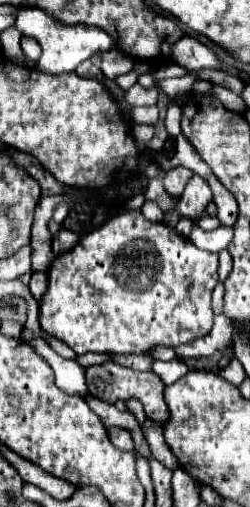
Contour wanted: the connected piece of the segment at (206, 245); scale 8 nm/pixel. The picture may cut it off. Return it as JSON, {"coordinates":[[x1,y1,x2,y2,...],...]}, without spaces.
{"coordinates":[[218,226,212,232,204,232,202,228,192,228,190,240,198,246,204,248,208,252,220,252,224,248,228,248,228,242,234,236,234,228,232,226]]}

